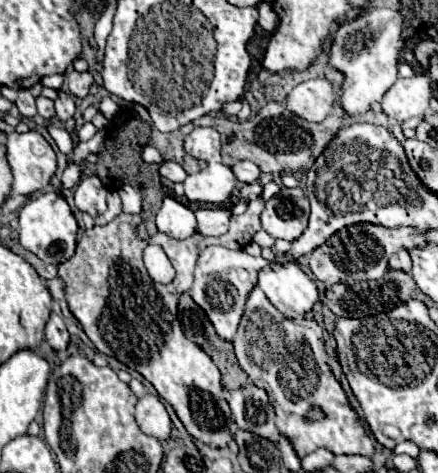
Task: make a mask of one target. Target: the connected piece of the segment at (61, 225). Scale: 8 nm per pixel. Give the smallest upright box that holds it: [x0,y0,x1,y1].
[19,193,77,265]

